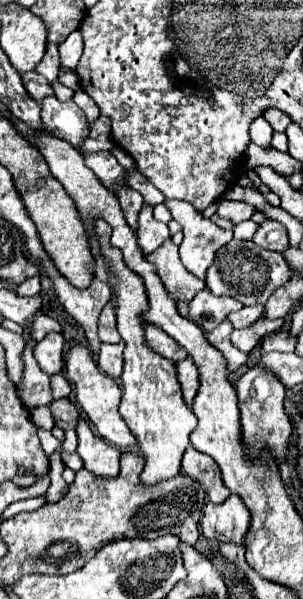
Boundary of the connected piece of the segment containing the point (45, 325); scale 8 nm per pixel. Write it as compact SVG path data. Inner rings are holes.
M40 313L40 315L34 317L32 331L40 331L40 341L42 341L48 333L62 333L62 325L60 325L56 319Z

